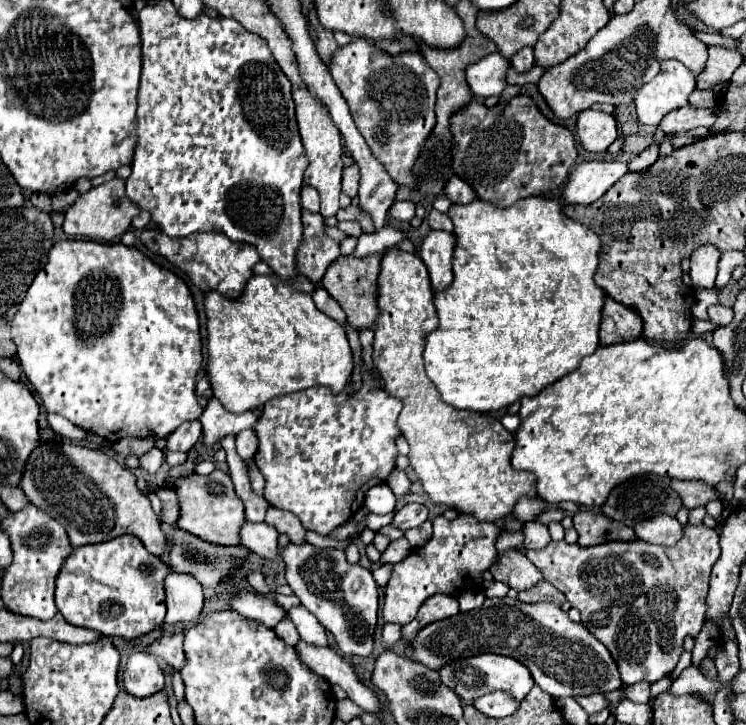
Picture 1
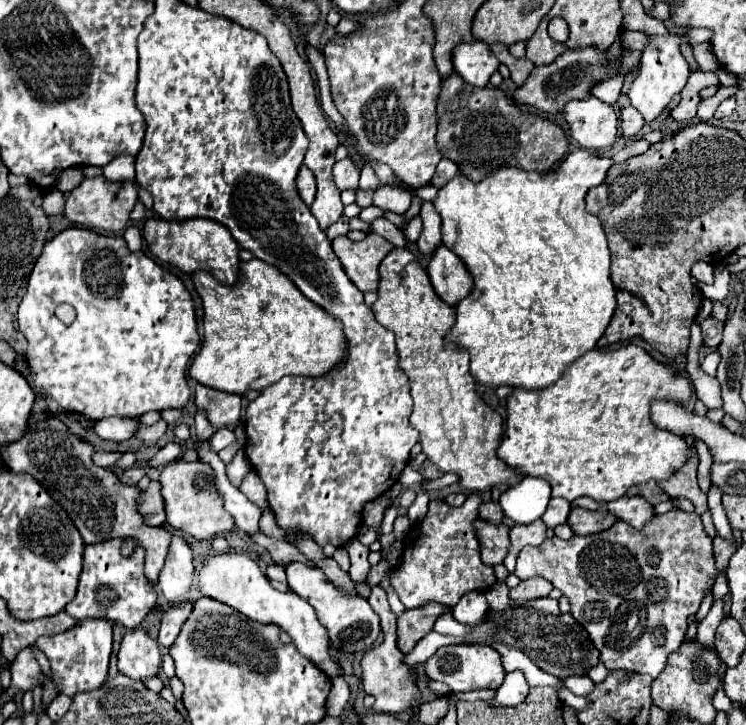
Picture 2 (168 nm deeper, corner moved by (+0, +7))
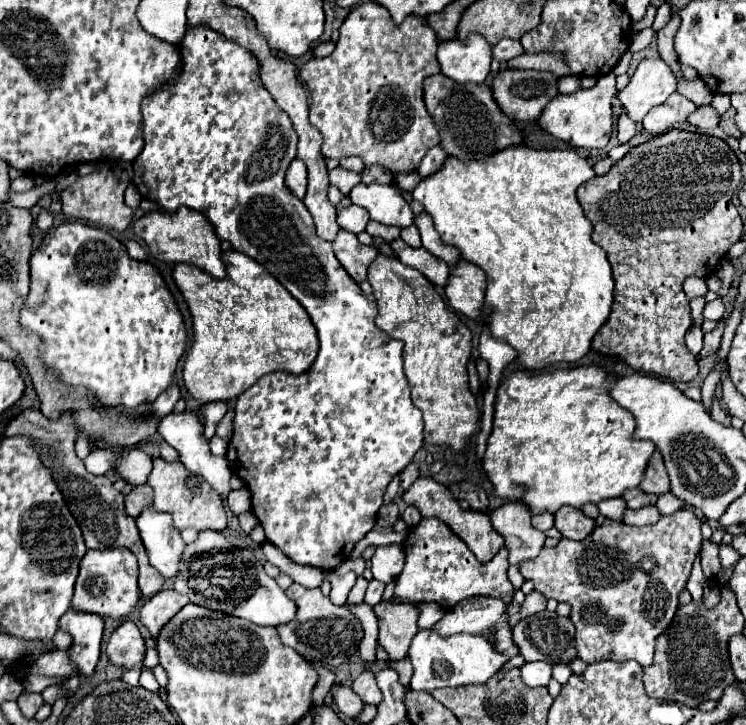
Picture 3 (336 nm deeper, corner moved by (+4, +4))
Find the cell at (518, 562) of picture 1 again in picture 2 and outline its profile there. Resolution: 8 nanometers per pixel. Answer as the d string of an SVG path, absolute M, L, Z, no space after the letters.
M477 519L477 537L481 543L481 559L485 565L499 565L509 553L509 527L489 525Z

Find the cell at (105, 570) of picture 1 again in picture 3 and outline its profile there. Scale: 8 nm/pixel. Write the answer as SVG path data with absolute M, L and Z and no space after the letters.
M127 548L85 552L79 564L79 576L75 582L73 608L95 612L99 616L123 618L135 608L139 598L141 598L141 592L137 586L137 558Z

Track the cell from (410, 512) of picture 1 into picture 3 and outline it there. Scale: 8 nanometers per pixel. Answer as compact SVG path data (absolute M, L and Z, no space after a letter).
M409 462L401 472L401 488L407 490L419 478L419 462Z

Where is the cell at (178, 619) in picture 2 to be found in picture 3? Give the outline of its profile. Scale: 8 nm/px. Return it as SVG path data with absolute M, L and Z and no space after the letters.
M165 588L143 604L139 620L151 632L151 636L157 638L163 624L171 620L187 602L189 602L187 596L177 594L173 588Z

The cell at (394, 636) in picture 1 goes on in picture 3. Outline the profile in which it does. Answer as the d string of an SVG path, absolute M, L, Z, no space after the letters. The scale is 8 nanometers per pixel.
M401 544L379 546L371 558L373 578L383 584L389 584L401 574L403 564L405 564L405 550Z

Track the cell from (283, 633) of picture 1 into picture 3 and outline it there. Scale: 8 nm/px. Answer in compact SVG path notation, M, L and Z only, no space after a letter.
M293 582L285 590L285 594L289 598L293 598L295 604L299 606L297 616L289 624L281 626L279 636L281 636L281 642L285 646L293 648L299 656L303 656L309 662L321 660L331 670L341 666L343 662L347 662L359 650L359 642L363 638L363 626L349 612L347 606L335 606L335 604L331 604L331 600L327 596L321 594L319 588L309 590L297 582Z

